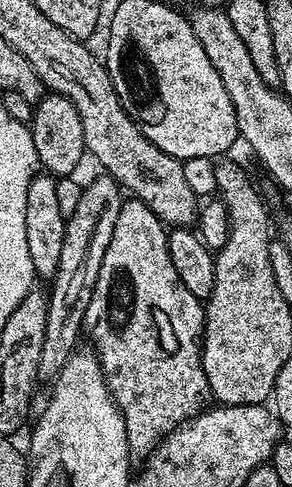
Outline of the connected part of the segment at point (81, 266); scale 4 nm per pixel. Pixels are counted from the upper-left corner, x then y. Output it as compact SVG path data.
M106 172L100 175L100 178L84 185L81 201L77 203L73 216L67 219L61 264L57 264L57 272L50 279L51 290L47 294L45 344L41 344L41 360L37 364L40 383L54 383L61 368L65 368L65 364L80 345L79 334L81 338L84 333L85 308L89 308L89 300L93 300L97 272L101 272L105 248L109 248L109 240L113 240L113 228L117 228L117 216L125 201L125 194L119 183Z

